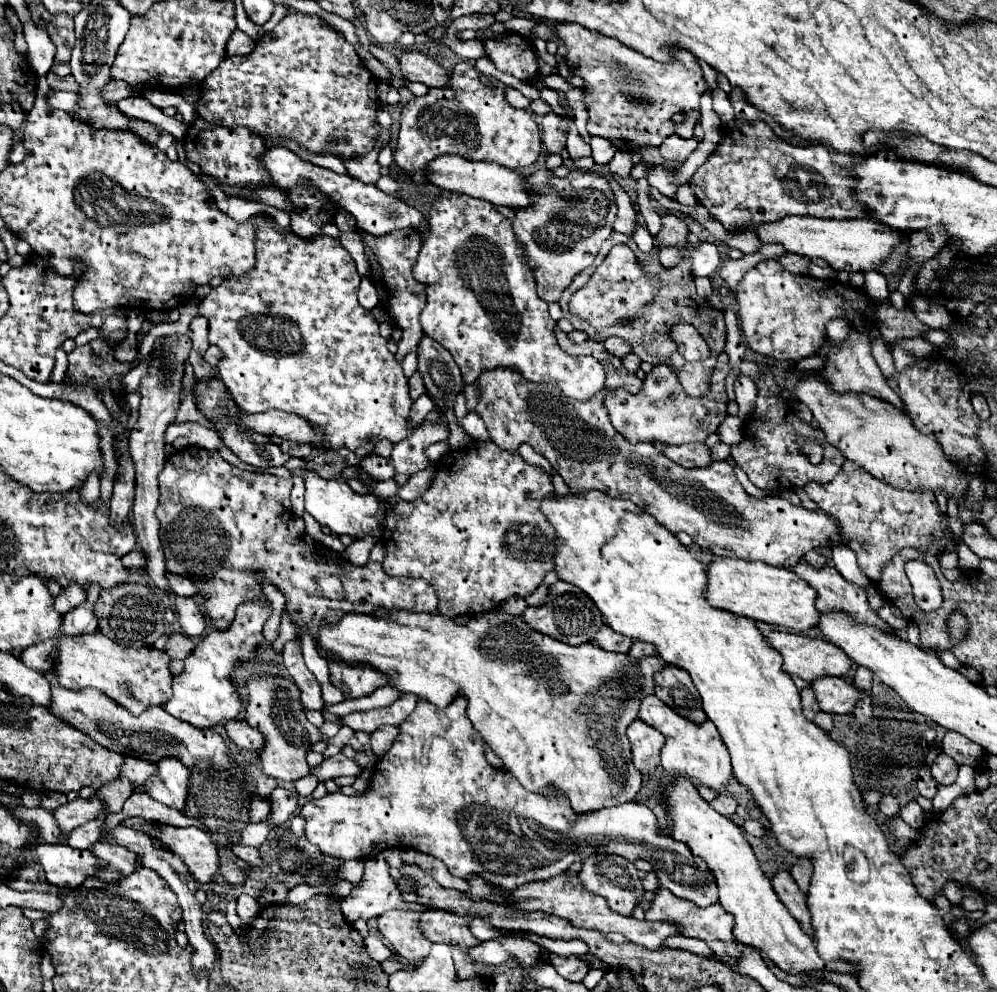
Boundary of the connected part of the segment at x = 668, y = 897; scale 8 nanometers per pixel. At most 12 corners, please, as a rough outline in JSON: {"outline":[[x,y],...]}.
{"outline":[[664,888],[646,920],[670,920],[684,936],[724,942],[732,968],[742,952],[732,918],[720,904],[700,908]]}

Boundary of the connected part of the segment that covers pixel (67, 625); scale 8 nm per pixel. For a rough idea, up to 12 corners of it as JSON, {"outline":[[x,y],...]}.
{"outline":[[90,586],[86,604],[64,616],[62,630],[70,636],[96,632],[98,618],[94,602],[102,588]]}

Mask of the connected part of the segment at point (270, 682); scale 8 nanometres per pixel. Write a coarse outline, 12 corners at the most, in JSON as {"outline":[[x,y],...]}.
{"outline":[[252,674],[246,720],[264,736],[264,774],[298,780],[322,738],[294,680]]}

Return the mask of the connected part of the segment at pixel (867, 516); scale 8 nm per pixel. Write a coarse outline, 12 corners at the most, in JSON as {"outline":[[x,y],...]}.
{"outline":[[846,460],[806,494],[878,580],[902,548],[956,552],[934,492]]}

